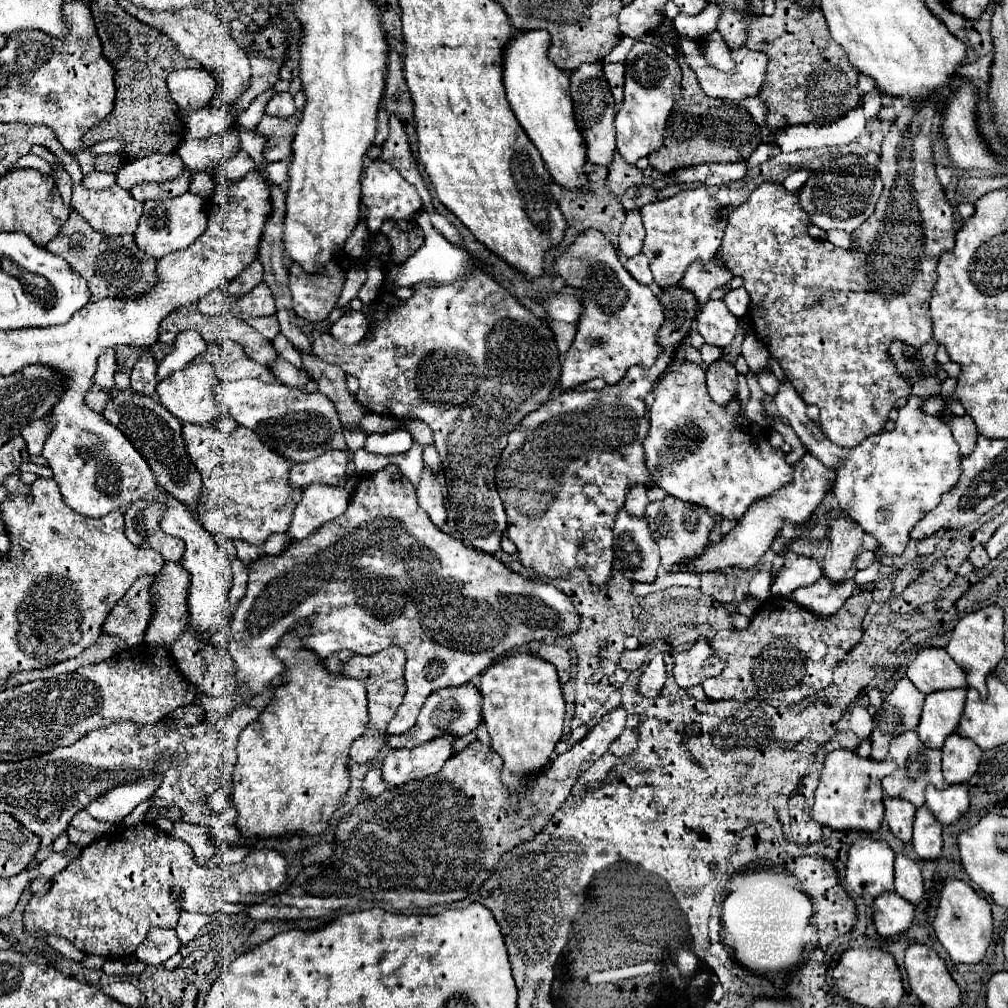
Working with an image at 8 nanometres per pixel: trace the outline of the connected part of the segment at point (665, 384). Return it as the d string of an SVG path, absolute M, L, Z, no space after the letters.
M685 361L659 379L655 387L655 403L651 405L649 415L651 427L643 441L645 463L651 471L651 479L655 479L655 485L671 497L707 507L709 511L725 519L739 521L751 503L771 495L791 481L793 467L785 461L785 453L771 447L767 433L763 433L763 427L741 415L739 397L727 403L727 407L713 403L707 393L705 371L697 363Z

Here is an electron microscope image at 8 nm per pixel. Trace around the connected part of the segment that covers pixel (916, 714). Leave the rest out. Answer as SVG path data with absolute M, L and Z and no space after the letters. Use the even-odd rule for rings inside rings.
M907 677L899 679L899 683L873 715L871 759L885 761L889 757L891 739L905 731L917 729L923 701L925 695L919 693L919 689Z

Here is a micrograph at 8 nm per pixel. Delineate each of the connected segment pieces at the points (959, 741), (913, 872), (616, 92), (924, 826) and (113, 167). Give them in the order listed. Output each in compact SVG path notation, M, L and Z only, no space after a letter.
M957 733L949 735L943 745L943 777L945 783L957 785L967 783L979 767L983 751L971 743L971 739L959 737Z
M907 855L895 857L895 891L911 903L919 903L925 893L921 869Z
M609 63L603 65L603 73L611 85L611 93L615 97L615 103L623 101L623 81L625 81L625 67L623 63Z
M919 807L913 821L913 849L921 859L937 859L941 855L943 839L941 839L941 823L927 811L927 807Z
M99 155L95 159L95 169L97 171L105 171L105 173L117 173L123 167L125 159L123 157L115 157L115 155Z

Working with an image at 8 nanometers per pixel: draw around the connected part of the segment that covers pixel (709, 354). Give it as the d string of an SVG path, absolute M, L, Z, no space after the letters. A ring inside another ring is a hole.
M701 345L701 357L703 357L703 361L707 363L707 365L711 365L711 363L715 363L717 359L721 359L723 357L723 351L719 349L719 347L711 347L711 345Z

